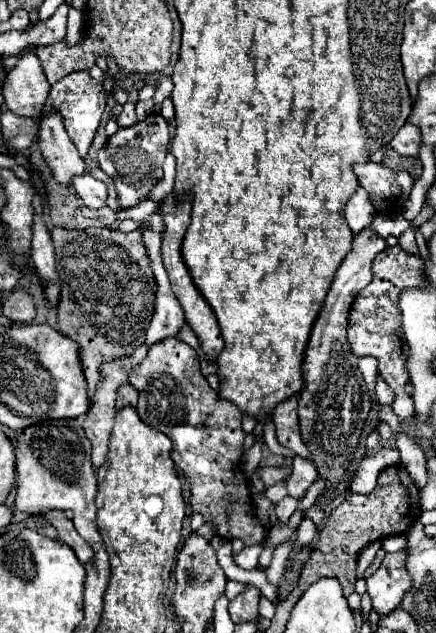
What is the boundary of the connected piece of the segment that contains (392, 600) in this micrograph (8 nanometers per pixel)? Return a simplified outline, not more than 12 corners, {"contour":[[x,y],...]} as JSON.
{"contour":[[404,550],[386,554],[366,580],[382,616],[396,610],[412,586]]}

